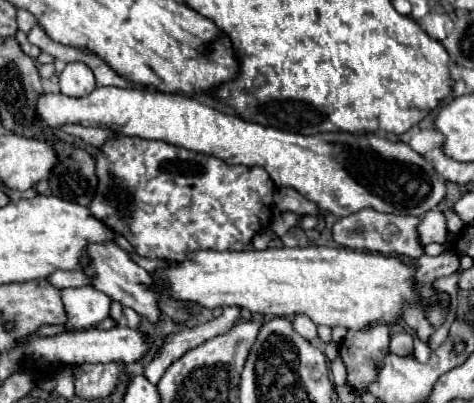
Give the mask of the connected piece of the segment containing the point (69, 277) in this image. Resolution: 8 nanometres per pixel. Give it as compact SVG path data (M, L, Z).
M55 271L49 277L45 277L47 283L51 283L57 289L67 289L67 287L83 287L89 285L87 277L81 271Z

